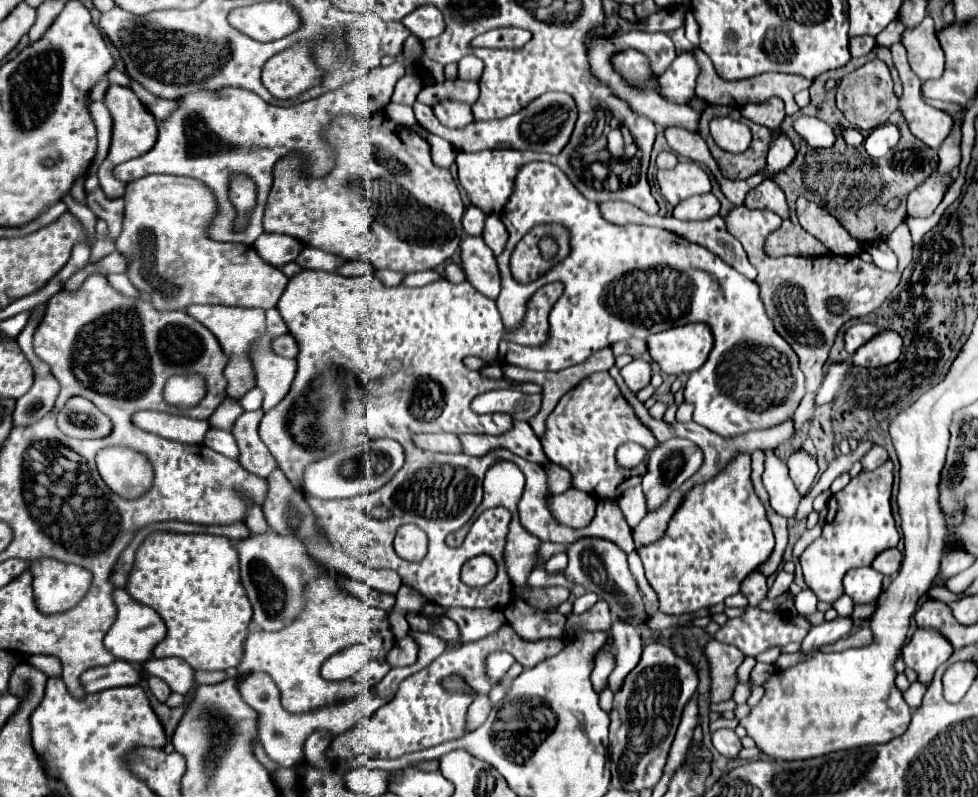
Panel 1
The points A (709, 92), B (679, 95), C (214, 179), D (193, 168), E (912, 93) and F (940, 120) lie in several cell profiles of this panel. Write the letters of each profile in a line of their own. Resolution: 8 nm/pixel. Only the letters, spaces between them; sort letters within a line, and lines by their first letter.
A
B
C D
E F

